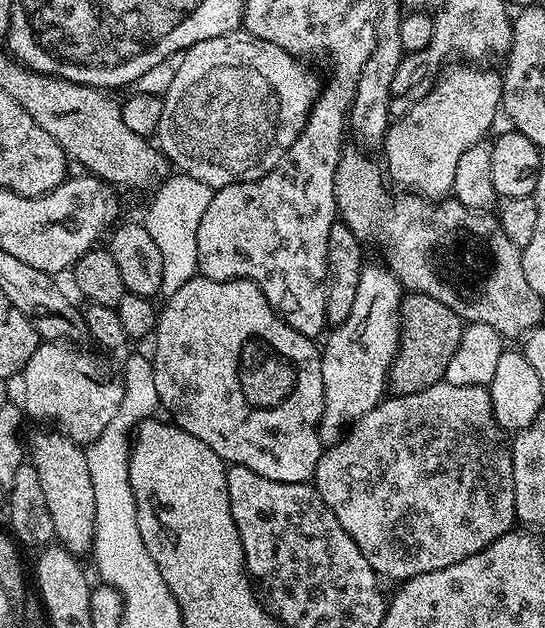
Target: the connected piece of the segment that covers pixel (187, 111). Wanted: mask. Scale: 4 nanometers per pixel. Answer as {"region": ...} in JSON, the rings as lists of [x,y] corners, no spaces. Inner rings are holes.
{"region":[[[243,31],[194,43],[183,54],[182,67],[175,73],[174,83],[162,95],[162,119],[155,132],[160,137],[160,152],[179,172],[198,179],[198,183],[206,183],[213,191],[266,176],[284,158],[307,123],[322,88],[321,78],[304,73],[305,62],[301,58]]]}

